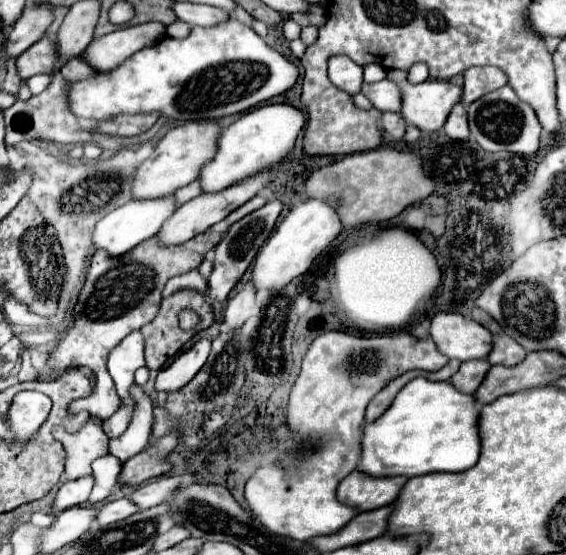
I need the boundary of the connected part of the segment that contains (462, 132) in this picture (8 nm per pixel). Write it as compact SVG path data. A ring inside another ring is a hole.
M462 103L454 105L452 113L448 115L444 123L444 133L454 141L468 141L470 129L468 129L468 119L466 119L466 107Z

